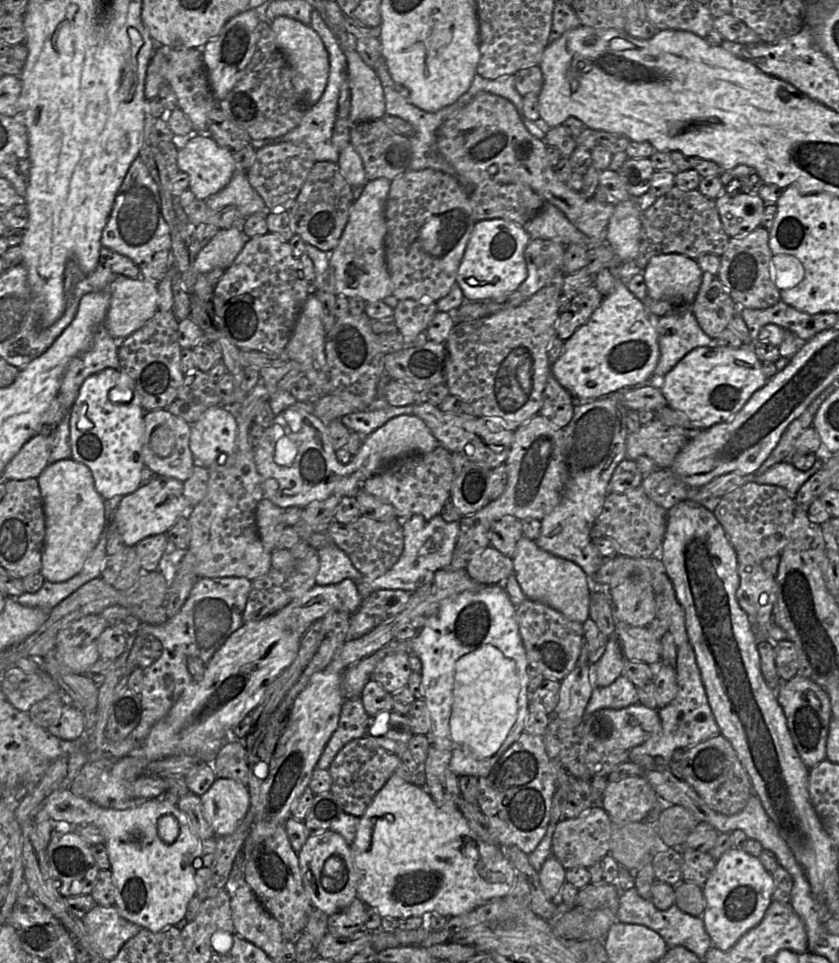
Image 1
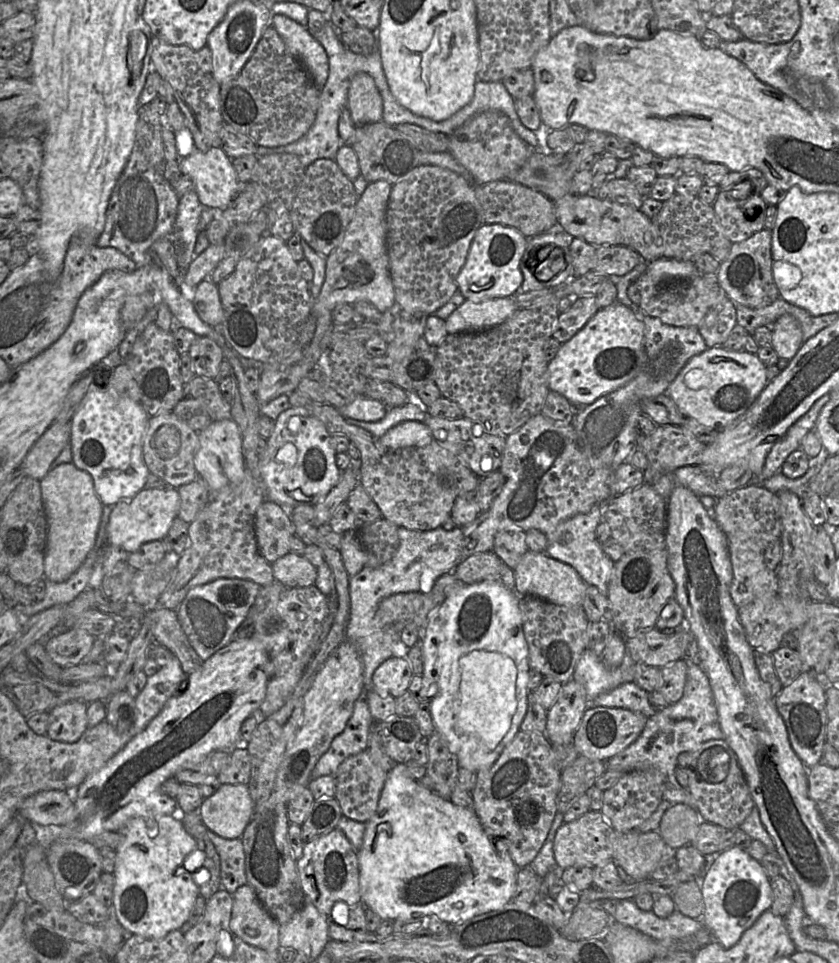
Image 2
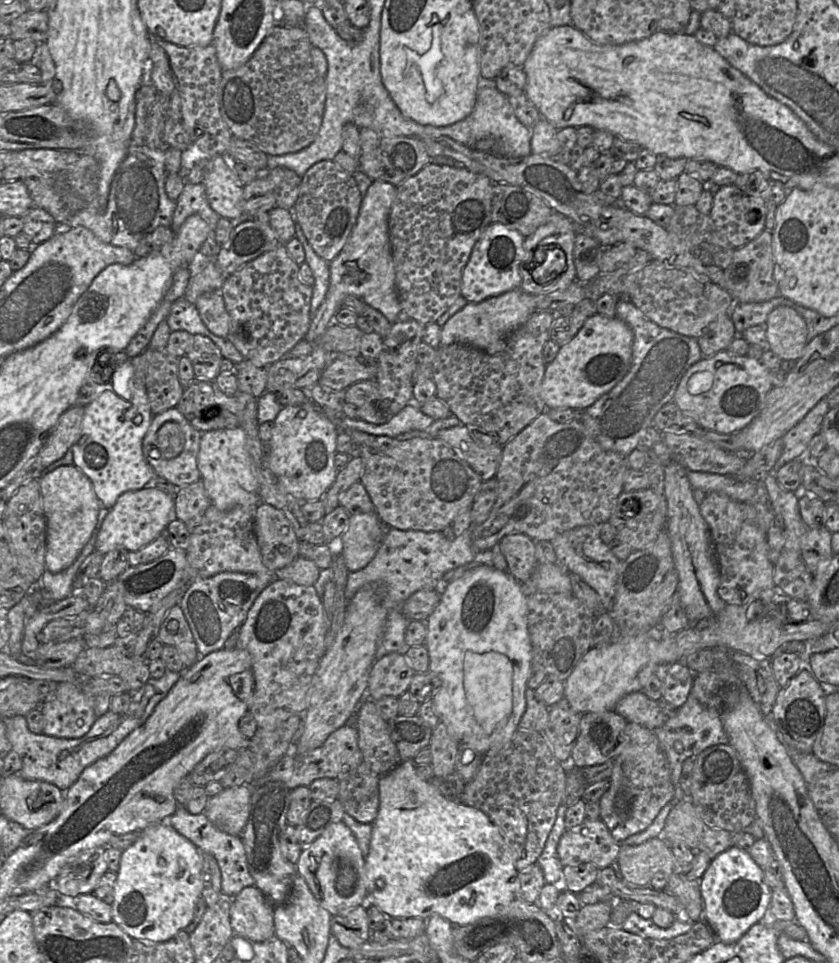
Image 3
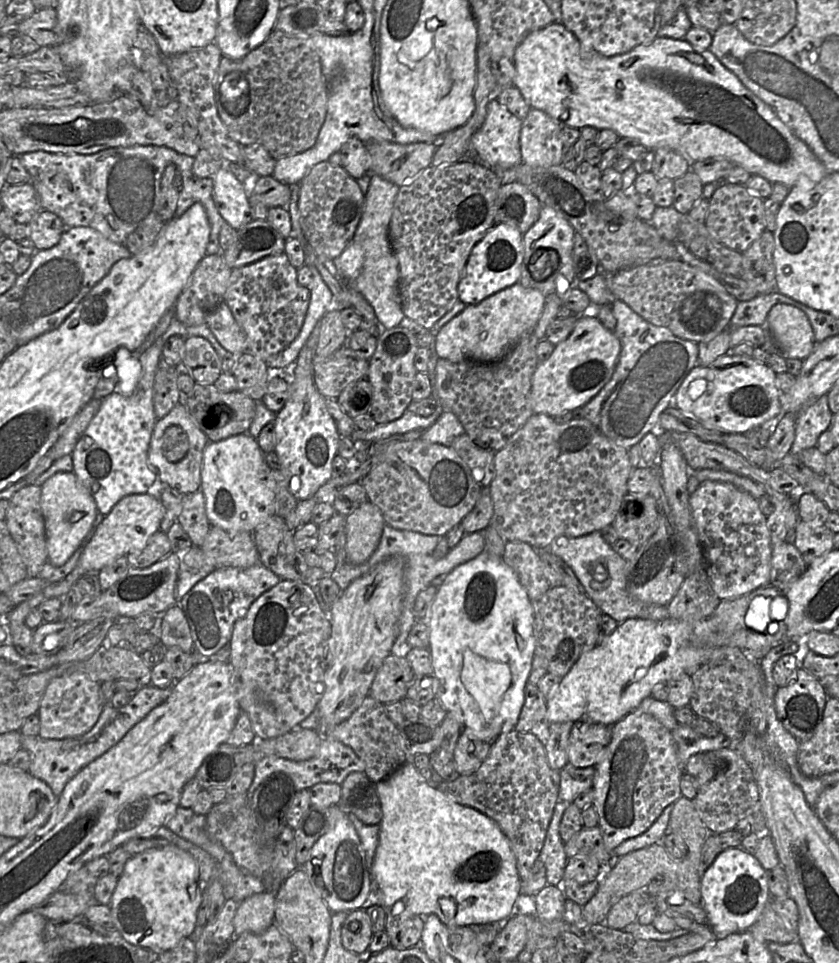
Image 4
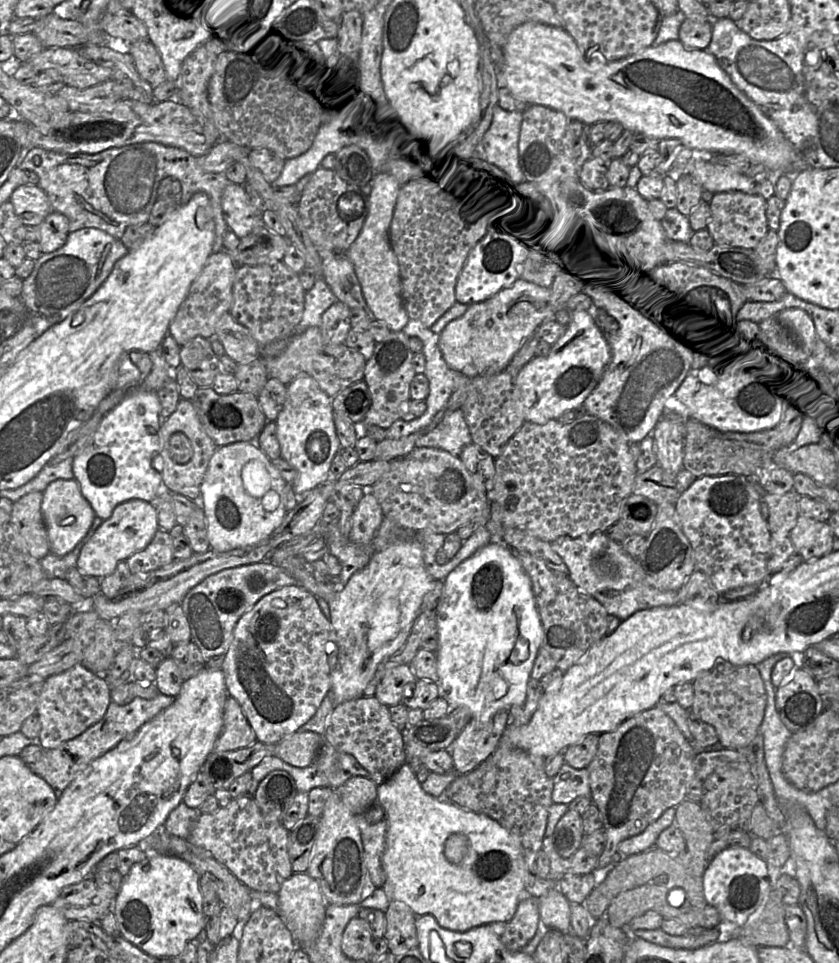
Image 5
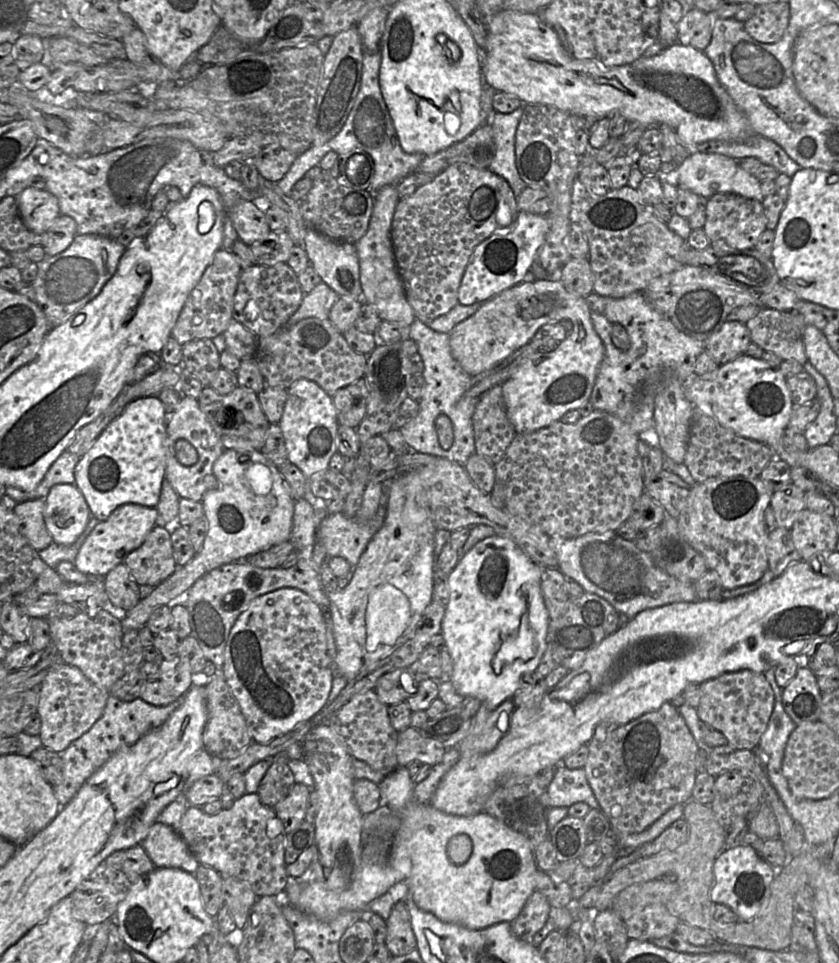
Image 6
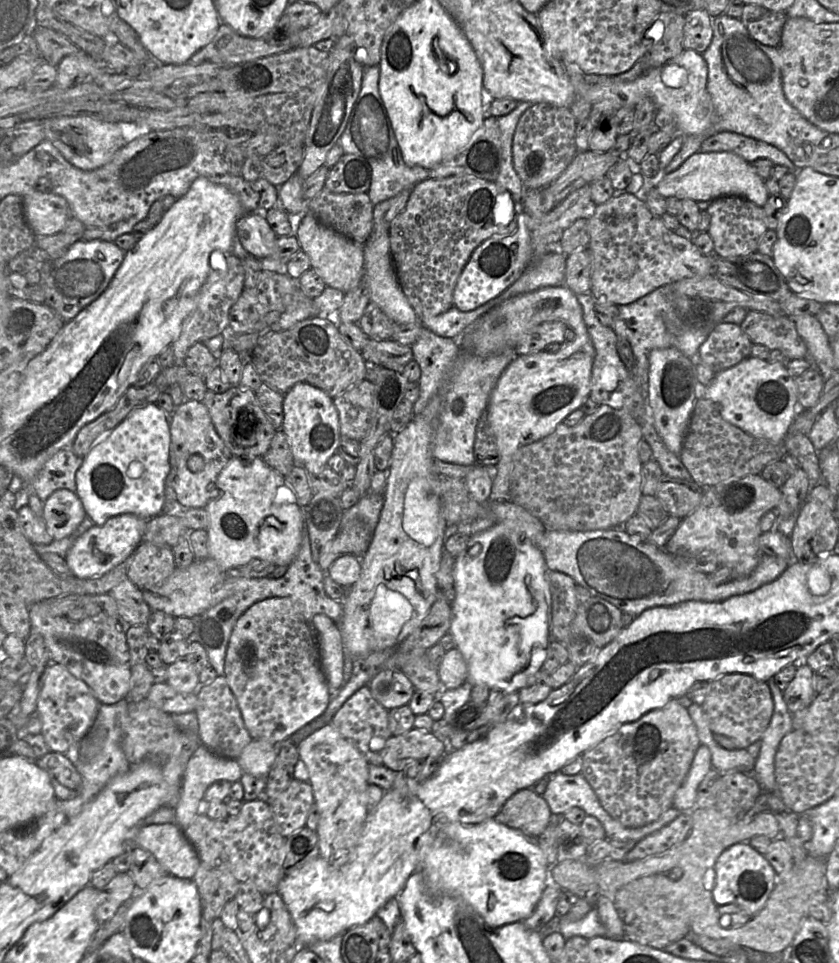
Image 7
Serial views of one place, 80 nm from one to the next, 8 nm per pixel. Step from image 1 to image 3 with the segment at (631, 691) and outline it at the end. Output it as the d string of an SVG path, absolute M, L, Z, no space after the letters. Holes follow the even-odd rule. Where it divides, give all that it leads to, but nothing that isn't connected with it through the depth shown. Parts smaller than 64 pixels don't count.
M642 691L623 696L615 705L614 710L627 722L640 724L650 730L664 725L669 718L660 708L659 702L649 698Z

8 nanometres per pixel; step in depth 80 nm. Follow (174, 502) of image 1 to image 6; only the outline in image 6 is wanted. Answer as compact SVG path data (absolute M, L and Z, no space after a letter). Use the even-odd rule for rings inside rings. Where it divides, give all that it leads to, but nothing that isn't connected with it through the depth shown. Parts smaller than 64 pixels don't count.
M127 503L118 506L105 521L100 521L82 544L74 565L79 571L93 578L104 578L126 557L139 548L151 530L157 525L158 511L140 504Z

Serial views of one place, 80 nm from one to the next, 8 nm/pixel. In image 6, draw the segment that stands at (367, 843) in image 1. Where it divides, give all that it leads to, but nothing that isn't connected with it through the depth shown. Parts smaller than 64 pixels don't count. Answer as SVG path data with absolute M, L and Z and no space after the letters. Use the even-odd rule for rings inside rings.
M398 767L379 784L382 803L398 813L401 819L399 828L389 841L389 862L397 871L403 873L403 881L409 889L411 899L418 908L432 913L441 921L456 923L472 930L485 929L501 922L511 923L536 891L538 867L527 839L513 830L510 823L484 812L463 817L444 813L429 803L421 803L413 797L414 786L406 767ZM458 834L467 835L472 842L471 856L462 865L454 864L446 850L448 841Z

